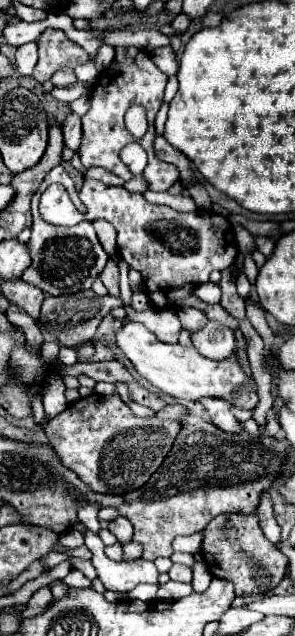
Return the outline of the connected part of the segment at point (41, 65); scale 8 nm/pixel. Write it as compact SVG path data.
M48 28L38 38L38 64L32 72L32 76L38 82L46 82L52 78L52 74L64 66L76 68L80 64L88 62L88 54L68 40L68 36L62 30Z

